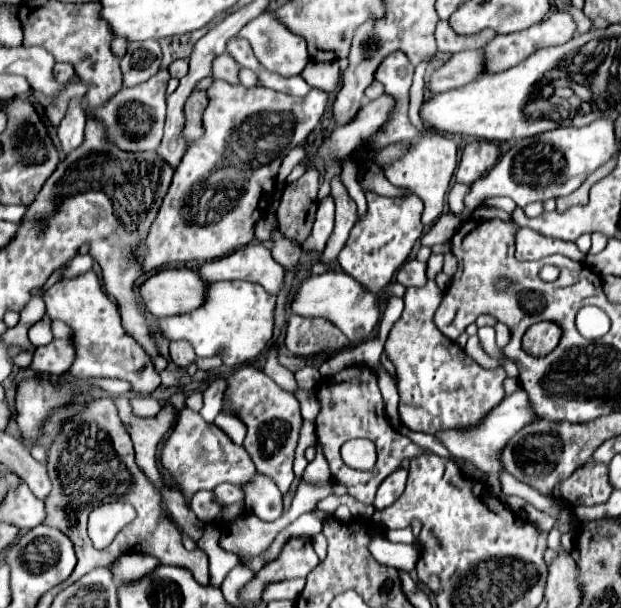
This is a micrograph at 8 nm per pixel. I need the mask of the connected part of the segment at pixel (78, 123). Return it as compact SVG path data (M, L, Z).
M71 99L69 107L67 107L67 115L65 115L65 119L61 121L61 125L57 129L57 135L59 135L59 141L61 141L61 149L63 149L65 155L75 151L83 143L85 121L87 121L87 117L83 113L81 103L77 99Z

